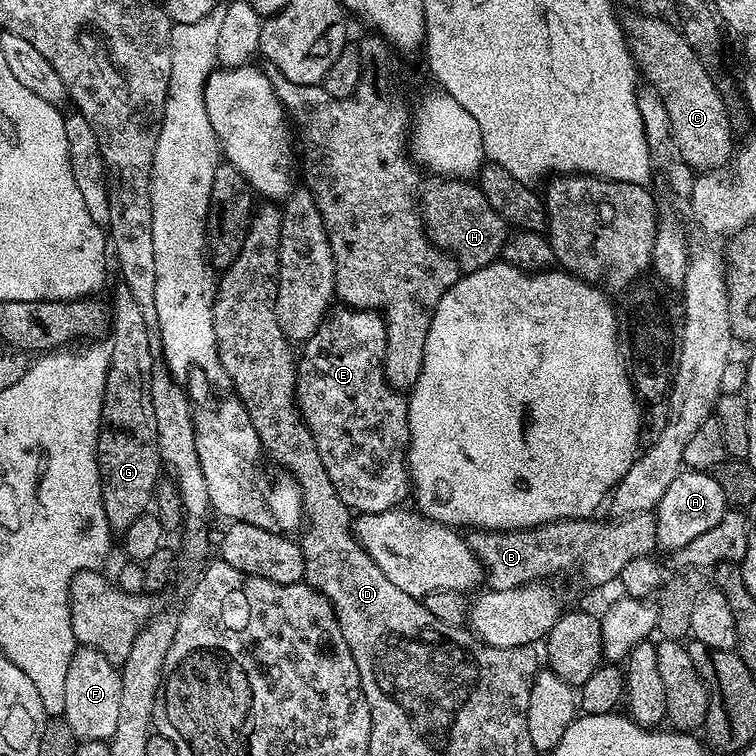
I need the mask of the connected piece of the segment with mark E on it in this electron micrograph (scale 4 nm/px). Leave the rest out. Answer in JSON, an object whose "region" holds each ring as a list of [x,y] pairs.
{"region":[[[347,306],[337,307],[325,315],[320,324],[320,329],[303,341],[304,357],[299,357],[296,365],[296,407],[300,409],[300,417],[306,422],[310,434],[314,438],[314,446],[318,454],[322,454],[322,466],[326,466],[326,474],[330,474],[330,482],[334,482],[334,490],[342,498],[342,502],[353,513],[382,512],[395,509],[403,505],[404,499],[410,496],[410,477],[408,475],[408,439],[410,438],[410,426],[408,425],[408,396],[399,388],[392,388],[384,373],[384,355],[386,354],[386,326],[384,317],[378,312],[363,308],[350,308]]]}

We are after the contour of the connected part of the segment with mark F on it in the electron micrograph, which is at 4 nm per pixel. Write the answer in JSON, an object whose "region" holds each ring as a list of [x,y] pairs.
{"region":[[[77,647],[66,670],[66,706],[63,719],[76,735],[77,741],[111,741],[118,730],[118,702],[120,701],[120,673],[96,648]]]}

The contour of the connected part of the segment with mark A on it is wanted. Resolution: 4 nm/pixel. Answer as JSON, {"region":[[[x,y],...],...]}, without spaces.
{"region":[[[681,470],[674,482],[666,486],[666,494],[662,494],[654,509],[657,545],[661,549],[668,548],[669,553],[676,552],[682,546],[694,542],[694,538],[706,534],[706,530],[714,530],[729,508],[728,498],[712,472]]]}

